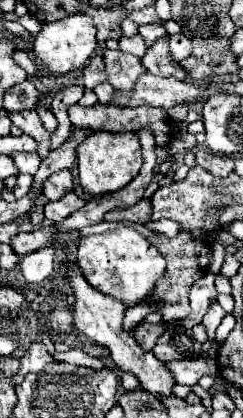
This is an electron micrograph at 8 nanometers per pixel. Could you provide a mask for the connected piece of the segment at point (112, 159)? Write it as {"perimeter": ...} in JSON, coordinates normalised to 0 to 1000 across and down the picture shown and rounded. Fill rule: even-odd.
{"perimeter":[[[379,318],[313,356],[321,366],[321,428],[354,462],[370,467],[444,467],[519,447],[584,400],[584,371],[568,328],[551,318]]]}

